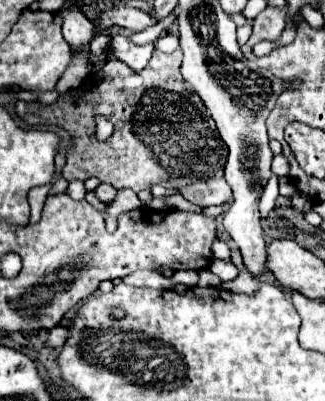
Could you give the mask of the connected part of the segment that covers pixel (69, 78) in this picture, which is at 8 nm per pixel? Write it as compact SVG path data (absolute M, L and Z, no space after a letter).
M89 43L80 50L71 48L71 52L73 52L71 64L69 64L67 70L63 72L63 76L61 76L61 80L57 82L57 88L55 88L59 94L65 94L67 90L79 88L79 86L81 86L81 80L85 80L85 76L89 74L89 68L87 68Z

